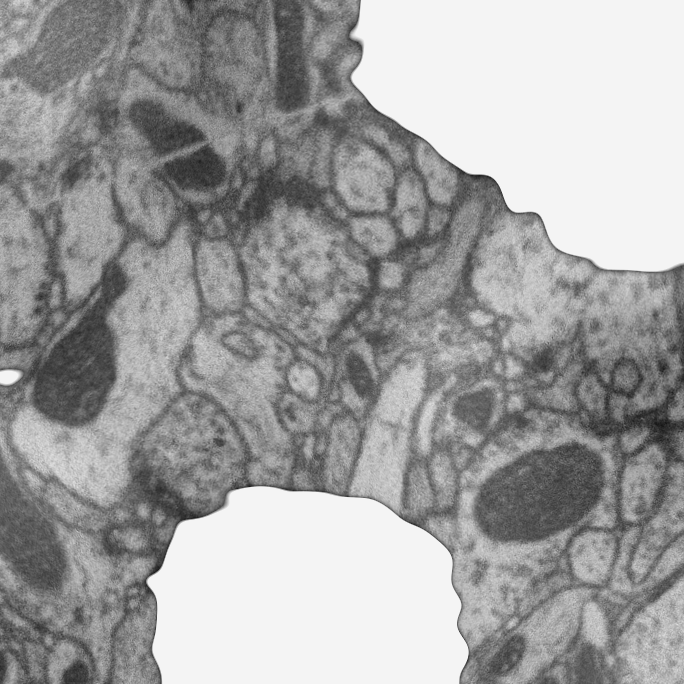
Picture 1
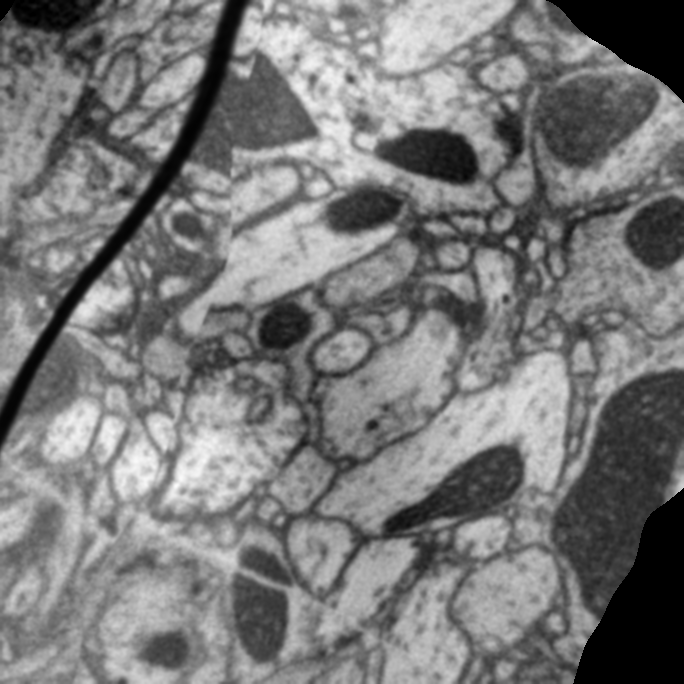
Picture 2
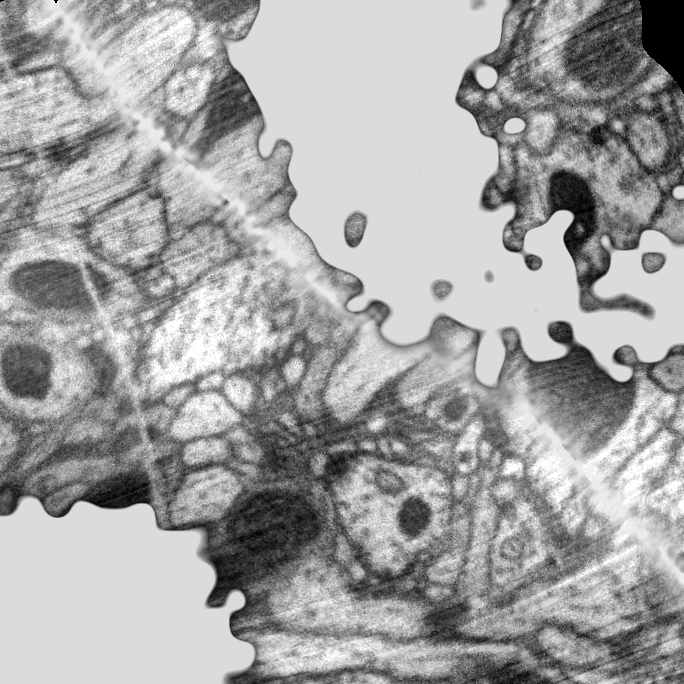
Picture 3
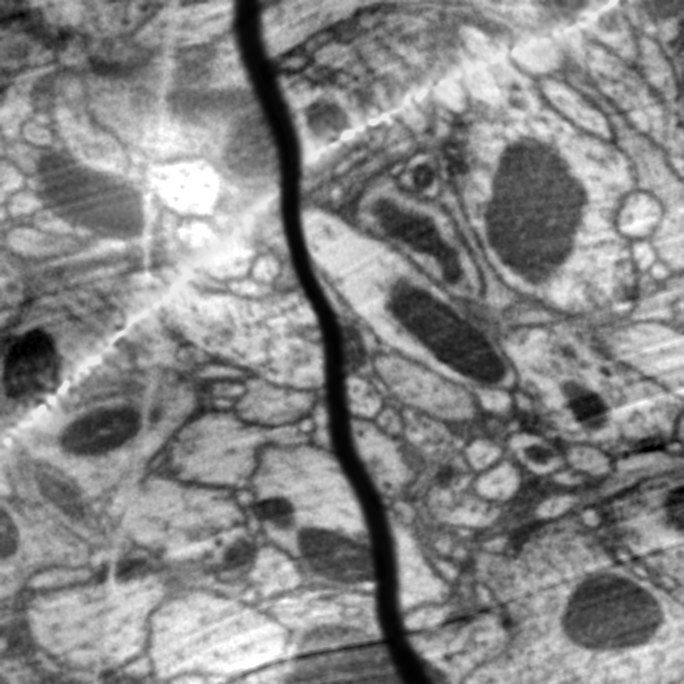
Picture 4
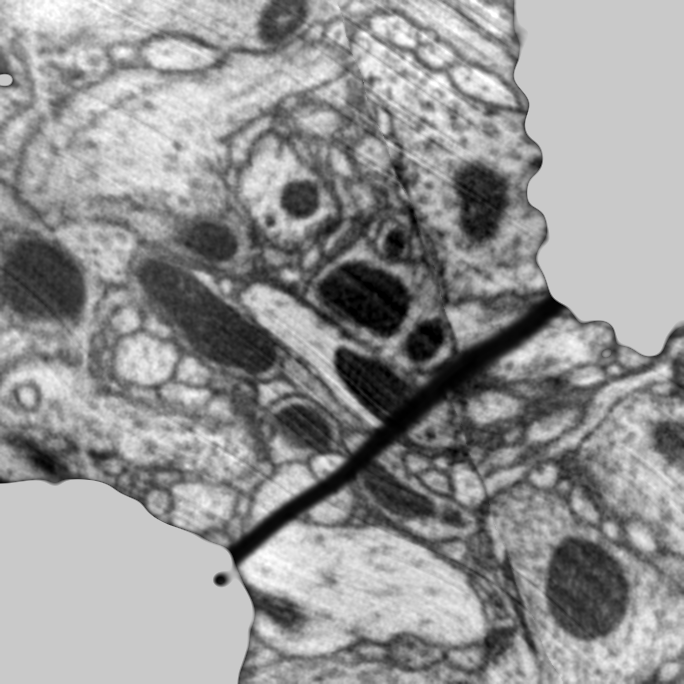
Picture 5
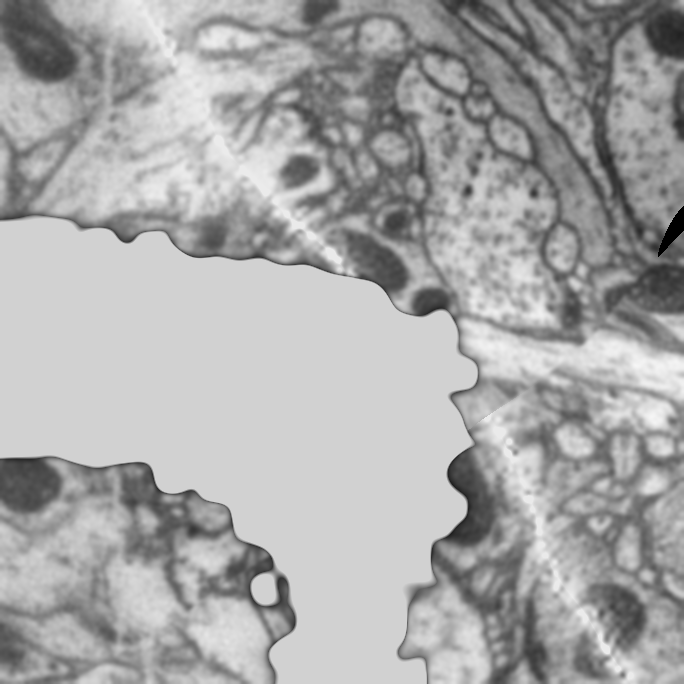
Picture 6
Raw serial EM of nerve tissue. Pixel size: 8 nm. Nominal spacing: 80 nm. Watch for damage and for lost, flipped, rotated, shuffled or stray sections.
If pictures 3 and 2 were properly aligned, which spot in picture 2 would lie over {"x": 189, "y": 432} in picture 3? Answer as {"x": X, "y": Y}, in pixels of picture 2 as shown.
{"x": 117, "y": 480}

